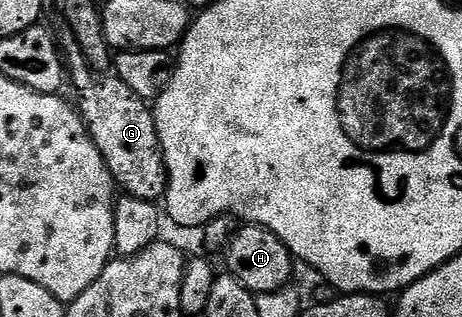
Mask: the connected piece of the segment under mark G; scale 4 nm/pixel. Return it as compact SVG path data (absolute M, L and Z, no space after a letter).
M61 30L58 46L70 76L70 87L76 90L80 98L78 110L88 127L98 153L106 161L115 186L121 187L124 195L133 195L139 199L160 201L165 198L168 189L168 164L166 151L156 131L156 117L153 108L126 85L115 73L97 73L82 57L82 49L70 30Z

